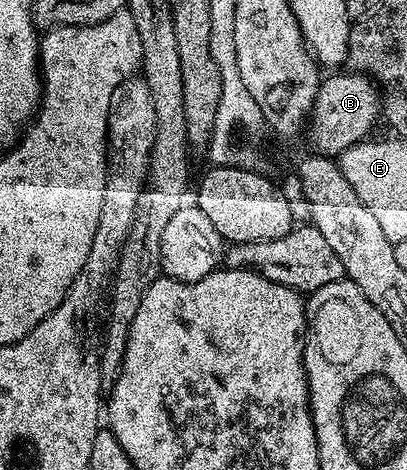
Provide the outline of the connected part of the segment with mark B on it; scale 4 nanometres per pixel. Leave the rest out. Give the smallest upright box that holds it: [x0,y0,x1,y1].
[309,73,381,157]

